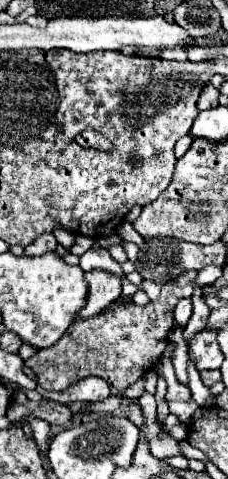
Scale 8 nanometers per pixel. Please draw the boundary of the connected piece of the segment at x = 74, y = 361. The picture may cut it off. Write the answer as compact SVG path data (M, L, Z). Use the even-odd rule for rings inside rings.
M185 273L179 279L165 283L161 297L145 307L123 303L89 319L75 321L53 347L39 349L25 361L25 365L35 373L37 383L47 391L63 391L71 383L95 375L105 379L113 393L121 393L161 359L169 343L167 335L173 327L173 307L179 299L193 295L195 275L197 273Z

